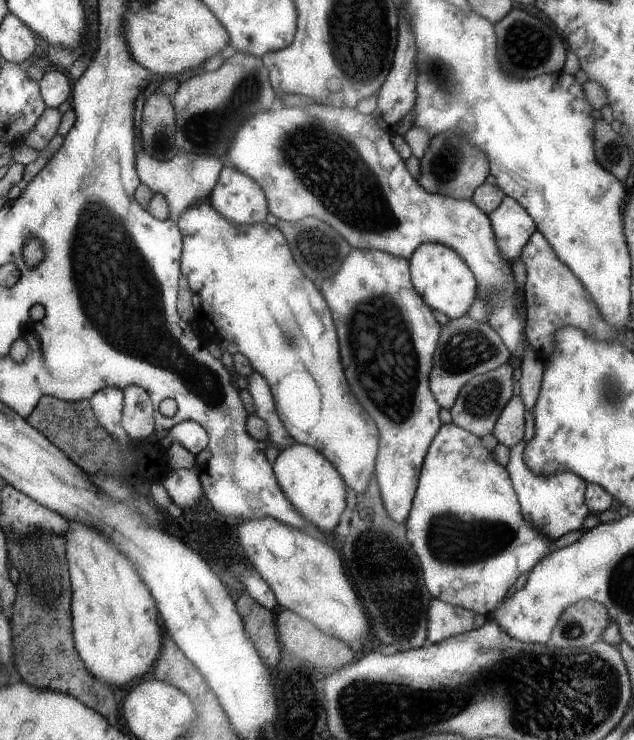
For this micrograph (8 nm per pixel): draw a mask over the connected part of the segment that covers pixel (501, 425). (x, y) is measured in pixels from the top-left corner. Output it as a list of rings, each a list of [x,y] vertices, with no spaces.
[[[518,392],[510,400],[498,422],[493,435],[500,444],[509,448],[514,447],[526,434],[527,411],[524,408],[523,397]]]

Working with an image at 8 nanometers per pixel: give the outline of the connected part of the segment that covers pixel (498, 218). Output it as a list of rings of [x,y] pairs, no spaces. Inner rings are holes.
[[[505,196],[498,208],[488,213],[498,237],[500,252],[508,264],[521,258],[523,248],[535,234],[537,226],[530,213],[515,198]]]

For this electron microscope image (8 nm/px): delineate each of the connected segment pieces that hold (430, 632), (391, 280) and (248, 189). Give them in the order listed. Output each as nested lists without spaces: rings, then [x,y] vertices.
[[[432,598],[428,611],[427,638],[440,642],[468,631],[480,628],[488,618],[464,607]]]
[[[352,249],[341,265],[336,274],[326,278],[318,287],[334,313],[340,352],[344,356],[343,365],[345,369],[348,368],[347,379],[352,380],[352,388],[356,388],[360,404],[371,413],[379,427],[379,452],[375,460],[374,478],[378,481],[384,508],[394,522],[405,524],[414,506],[423,460],[432,440],[443,426],[439,413],[441,406],[429,386],[440,324],[434,318],[434,310],[428,308],[427,301],[416,290],[411,279],[411,261],[408,259],[377,250]]]
[[[224,168],[210,200],[232,224],[260,224],[270,213],[270,202],[263,187],[236,168]]]

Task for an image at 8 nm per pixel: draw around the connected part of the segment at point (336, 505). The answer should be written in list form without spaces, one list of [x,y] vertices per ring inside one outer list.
[[[295,442],[292,446],[280,449],[274,469],[288,500],[303,513],[304,520],[322,530],[334,530],[346,508],[347,481],[324,453],[317,448]]]

